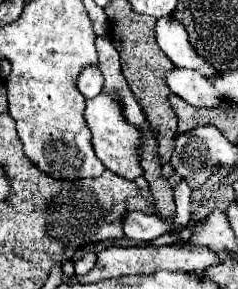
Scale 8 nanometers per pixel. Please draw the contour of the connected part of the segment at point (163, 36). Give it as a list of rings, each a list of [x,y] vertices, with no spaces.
[[[161,17],[157,21],[155,31],[157,31],[159,47],[163,49],[163,53],[171,59],[171,63],[175,67],[195,69],[195,71],[203,73],[205,77],[217,75],[215,69],[211,69],[211,65],[207,65],[207,61],[201,61],[201,57],[195,53],[195,49],[191,49],[189,39],[187,39],[187,31],[175,19]]]

